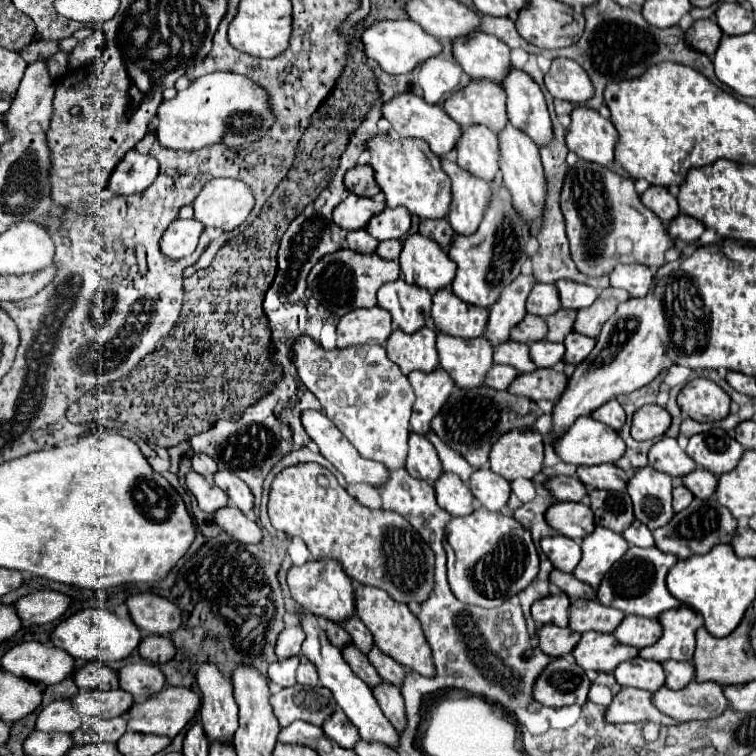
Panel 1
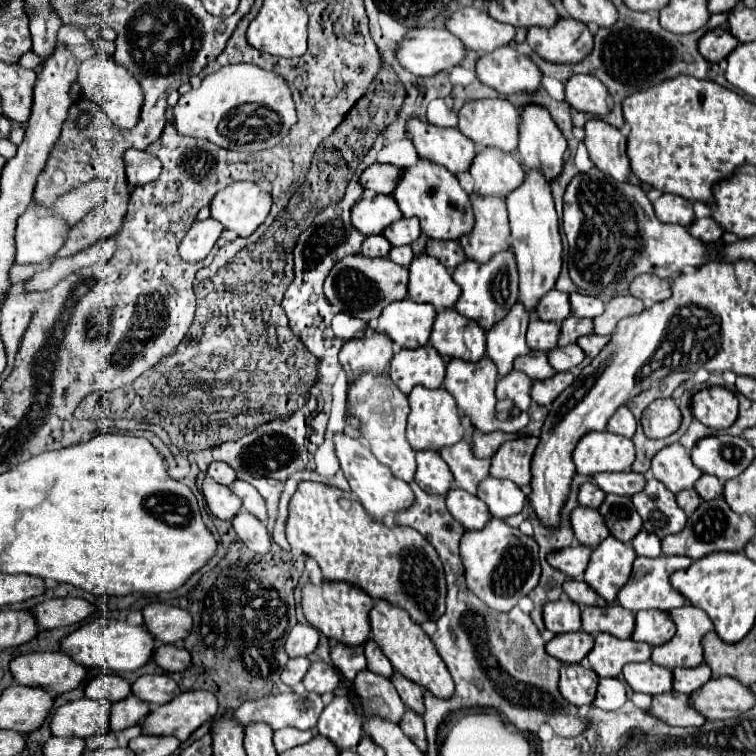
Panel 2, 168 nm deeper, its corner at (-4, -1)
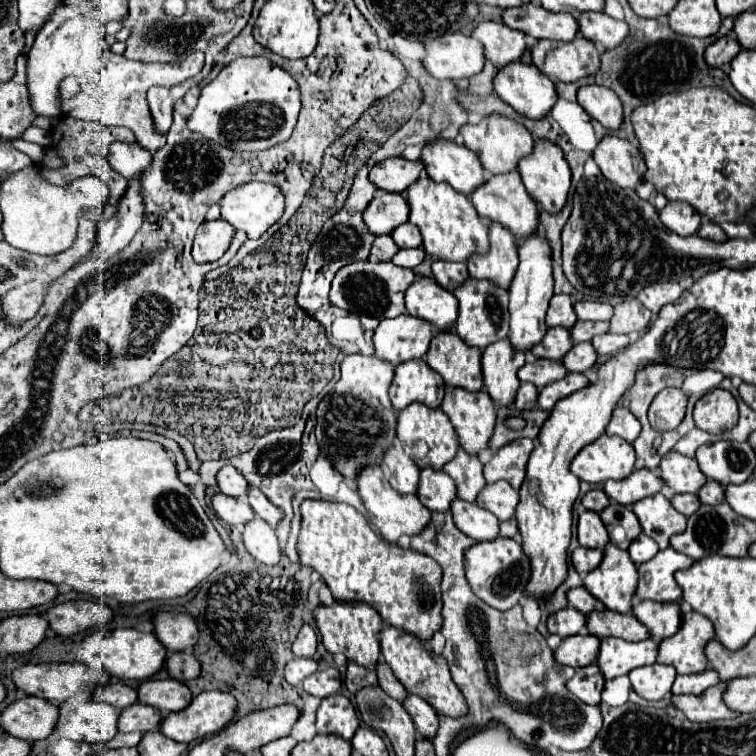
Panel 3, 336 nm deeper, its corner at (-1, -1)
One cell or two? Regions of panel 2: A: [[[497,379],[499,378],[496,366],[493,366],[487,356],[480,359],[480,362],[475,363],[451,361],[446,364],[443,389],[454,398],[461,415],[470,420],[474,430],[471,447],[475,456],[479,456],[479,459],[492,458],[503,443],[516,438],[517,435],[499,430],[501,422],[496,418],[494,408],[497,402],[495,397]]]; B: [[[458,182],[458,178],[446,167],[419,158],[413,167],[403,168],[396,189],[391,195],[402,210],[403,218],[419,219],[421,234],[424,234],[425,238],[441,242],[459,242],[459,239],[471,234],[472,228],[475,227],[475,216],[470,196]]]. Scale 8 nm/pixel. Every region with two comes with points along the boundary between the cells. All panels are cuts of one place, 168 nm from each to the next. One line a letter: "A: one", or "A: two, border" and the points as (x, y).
A: two, border (474, 430), (479, 430), (482, 433), (498, 430)
B: one

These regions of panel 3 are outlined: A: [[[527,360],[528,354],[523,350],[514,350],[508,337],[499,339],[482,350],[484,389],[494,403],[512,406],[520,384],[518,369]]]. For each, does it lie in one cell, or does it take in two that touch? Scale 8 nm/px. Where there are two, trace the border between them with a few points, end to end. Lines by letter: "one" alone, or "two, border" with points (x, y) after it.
A: one

